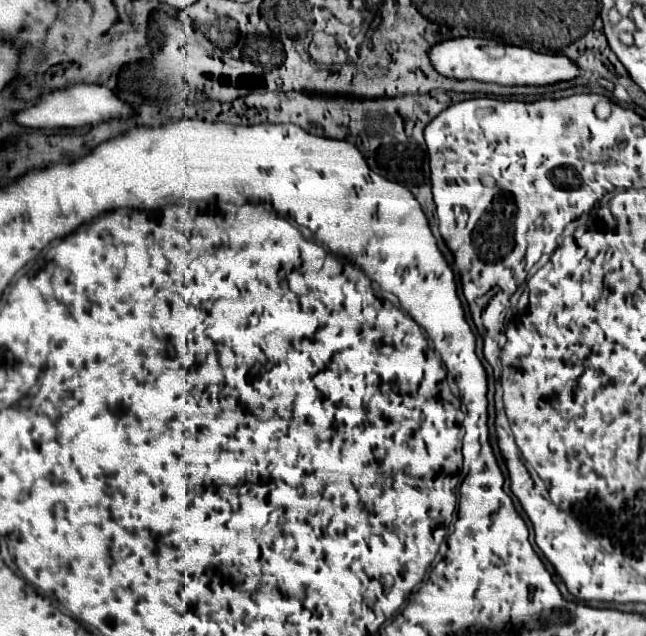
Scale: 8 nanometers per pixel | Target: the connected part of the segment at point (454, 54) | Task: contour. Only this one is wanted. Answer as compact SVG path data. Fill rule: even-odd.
M459 37L437 43L431 51L433 67L453 79L475 79L485 83L497 85L553 85L559 81L573 81L579 77L581 69L571 63L565 55L551 55L551 53L537 53L527 47L505 45L499 41L489 39L473 39L473 37Z

